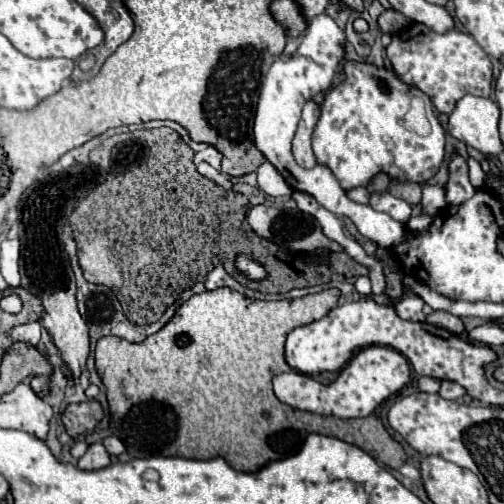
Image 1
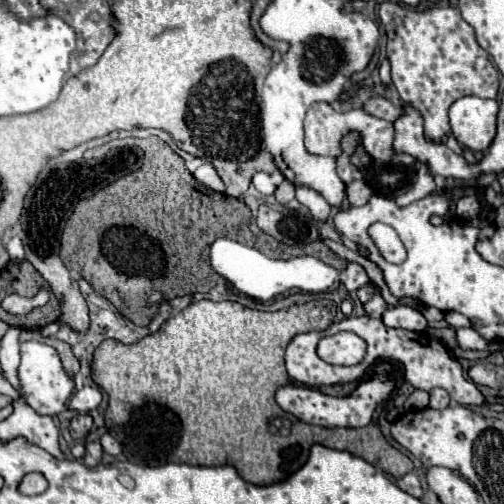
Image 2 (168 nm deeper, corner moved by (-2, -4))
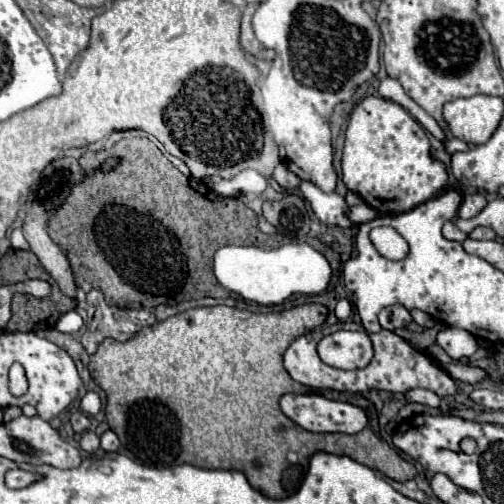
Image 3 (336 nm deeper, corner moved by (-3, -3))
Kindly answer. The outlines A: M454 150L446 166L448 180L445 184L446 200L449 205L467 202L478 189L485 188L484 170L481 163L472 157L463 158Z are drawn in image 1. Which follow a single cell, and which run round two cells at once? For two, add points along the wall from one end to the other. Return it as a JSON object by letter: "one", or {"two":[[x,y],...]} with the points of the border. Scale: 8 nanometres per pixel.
{"A":{"two":[[467,158],[465,161],[468,168],[467,175],[469,181],[477,189]]}}

